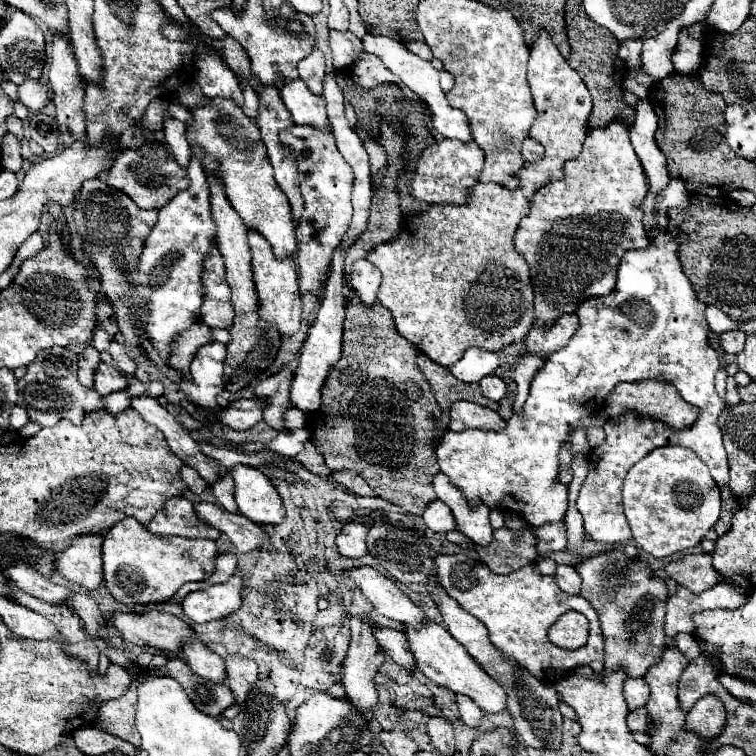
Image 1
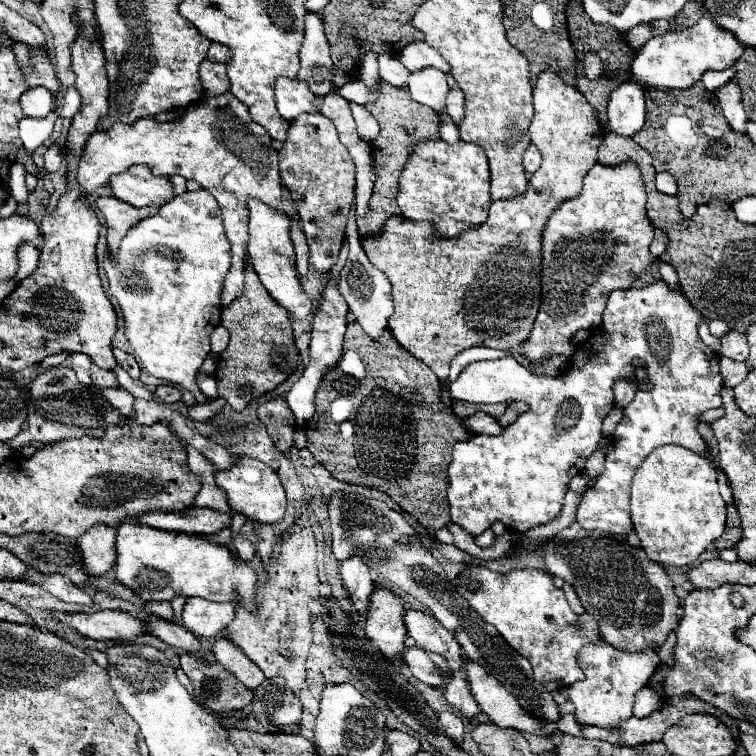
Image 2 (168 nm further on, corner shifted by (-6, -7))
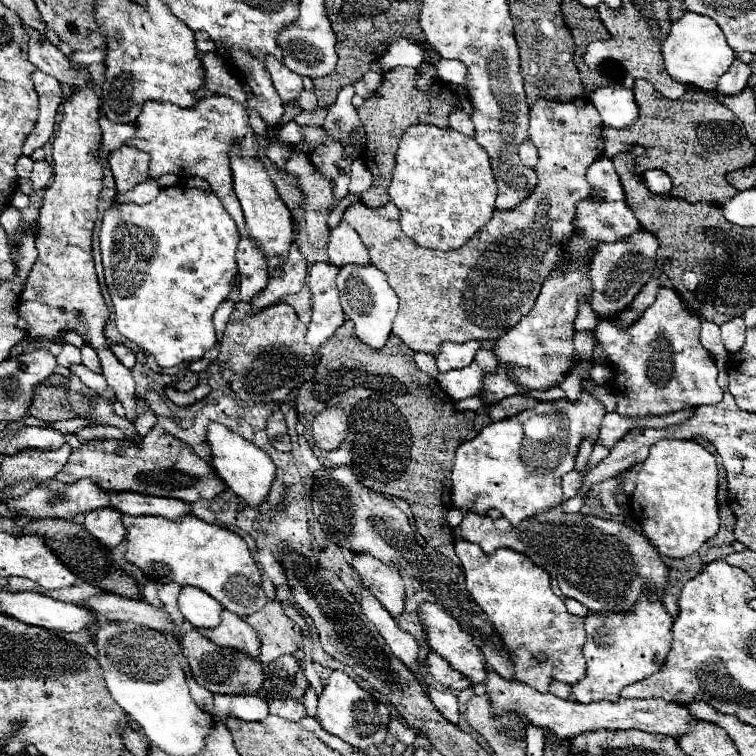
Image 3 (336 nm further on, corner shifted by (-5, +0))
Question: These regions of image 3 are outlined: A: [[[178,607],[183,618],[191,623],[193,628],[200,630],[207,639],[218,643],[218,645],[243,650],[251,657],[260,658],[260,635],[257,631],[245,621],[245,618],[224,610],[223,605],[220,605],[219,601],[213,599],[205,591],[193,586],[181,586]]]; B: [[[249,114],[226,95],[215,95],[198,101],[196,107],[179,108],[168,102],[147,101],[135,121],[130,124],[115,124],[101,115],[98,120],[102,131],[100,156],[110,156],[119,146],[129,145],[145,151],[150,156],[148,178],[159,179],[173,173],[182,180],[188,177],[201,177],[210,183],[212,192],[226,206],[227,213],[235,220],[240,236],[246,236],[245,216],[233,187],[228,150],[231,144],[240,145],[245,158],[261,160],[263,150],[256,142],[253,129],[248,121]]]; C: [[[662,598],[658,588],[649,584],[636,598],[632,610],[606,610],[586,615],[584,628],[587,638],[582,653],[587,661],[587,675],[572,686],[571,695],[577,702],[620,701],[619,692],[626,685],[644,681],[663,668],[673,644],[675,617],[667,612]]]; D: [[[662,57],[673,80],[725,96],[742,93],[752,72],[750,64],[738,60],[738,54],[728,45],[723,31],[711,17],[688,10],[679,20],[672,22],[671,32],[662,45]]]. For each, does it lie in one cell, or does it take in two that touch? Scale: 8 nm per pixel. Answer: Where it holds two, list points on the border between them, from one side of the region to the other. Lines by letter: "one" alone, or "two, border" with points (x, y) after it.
A: two, border (224, 610), (220, 614), (221, 619), (215, 626), (201, 631)
B: one
C: one
D: two, border (736, 54), (726, 71), (718, 79), (715, 87), (716, 90)

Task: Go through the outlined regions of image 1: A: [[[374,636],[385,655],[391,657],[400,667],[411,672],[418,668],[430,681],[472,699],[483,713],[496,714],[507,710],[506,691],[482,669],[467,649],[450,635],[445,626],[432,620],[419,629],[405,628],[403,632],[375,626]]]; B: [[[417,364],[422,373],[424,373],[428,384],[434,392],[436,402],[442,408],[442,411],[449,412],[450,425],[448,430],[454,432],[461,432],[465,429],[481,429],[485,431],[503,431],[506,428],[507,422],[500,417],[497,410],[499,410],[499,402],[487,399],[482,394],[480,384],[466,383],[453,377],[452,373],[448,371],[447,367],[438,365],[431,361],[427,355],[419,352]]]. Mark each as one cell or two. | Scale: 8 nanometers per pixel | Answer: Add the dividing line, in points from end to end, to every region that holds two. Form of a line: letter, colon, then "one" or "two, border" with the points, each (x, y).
A: two, border (403, 632), (410, 650), (417, 667)
B: two, border (496, 410), (475, 402), (457, 400), (449, 408), (449, 412)

